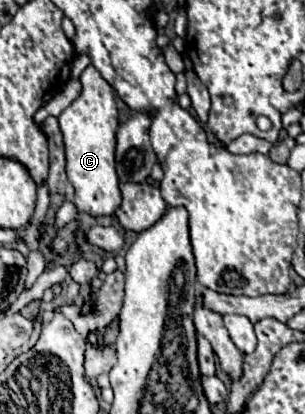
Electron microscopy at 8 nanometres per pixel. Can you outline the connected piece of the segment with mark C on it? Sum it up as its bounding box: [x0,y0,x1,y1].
[59,66,121,218]

